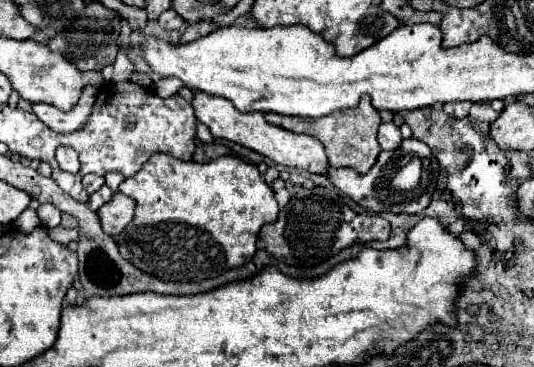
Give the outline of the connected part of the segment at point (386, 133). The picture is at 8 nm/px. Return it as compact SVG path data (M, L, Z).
M382 123L380 133L378 133L378 143L382 149L388 149L388 151L400 147L400 143L402 143L400 129L394 123Z

